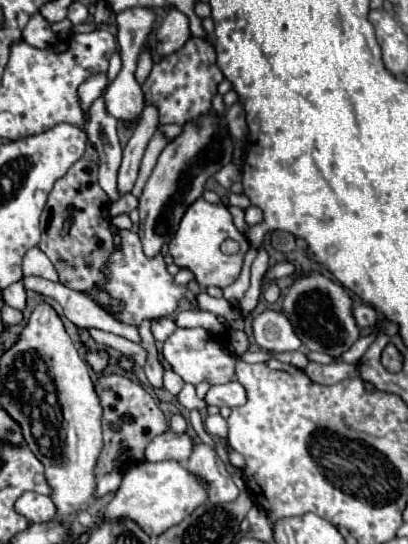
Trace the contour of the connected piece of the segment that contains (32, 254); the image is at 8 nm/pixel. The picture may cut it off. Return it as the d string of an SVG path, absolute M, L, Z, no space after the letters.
M34 246L26 252L22 270L24 270L24 276L40 276L40 278L54 280L54 282L58 280L56 268L52 266L52 262L46 258L46 254L38 246Z

